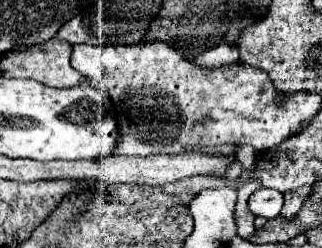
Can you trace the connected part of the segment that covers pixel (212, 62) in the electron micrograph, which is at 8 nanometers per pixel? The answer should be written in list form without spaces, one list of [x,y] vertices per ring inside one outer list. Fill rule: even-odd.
[[[222,43],[218,47],[212,47],[212,49],[206,49],[204,53],[200,53],[194,59],[194,65],[202,67],[204,71],[210,71],[210,69],[230,65],[230,63],[236,63],[236,61],[238,61],[238,47],[228,47],[228,45]]]

